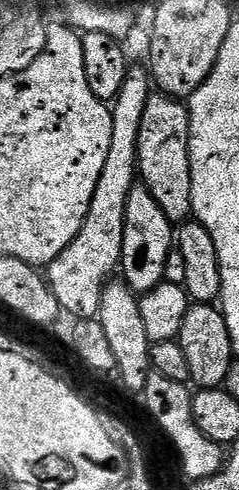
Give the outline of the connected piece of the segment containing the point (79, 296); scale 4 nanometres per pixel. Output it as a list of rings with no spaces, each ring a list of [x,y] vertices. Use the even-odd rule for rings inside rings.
[[[132,65],[128,69],[125,84],[113,103],[113,140],[109,144],[105,168],[101,168],[101,180],[97,180],[93,200],[85,216],[85,224],[81,224],[81,232],[73,240],[73,244],[69,244],[69,248],[65,248],[65,252],[61,252],[61,256],[57,256],[57,260],[53,260],[45,270],[46,283],[59,301],[61,310],[67,314],[75,314],[76,319],[95,318],[98,315],[103,288],[114,275],[111,273],[120,269],[125,204],[129,200],[129,192],[137,185],[137,136],[149,97],[147,84],[149,86],[148,71],[144,67],[142,70],[141,67]]]

